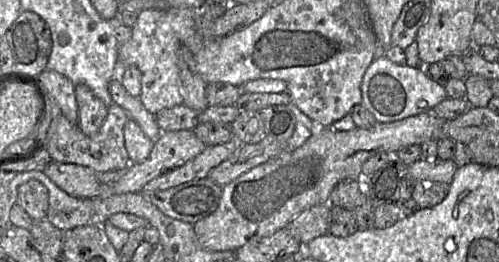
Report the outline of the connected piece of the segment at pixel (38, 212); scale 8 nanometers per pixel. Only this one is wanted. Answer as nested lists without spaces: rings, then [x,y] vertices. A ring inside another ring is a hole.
[[[31,179],[18,188],[16,204],[35,220],[46,219],[49,207],[47,188],[38,180]]]

